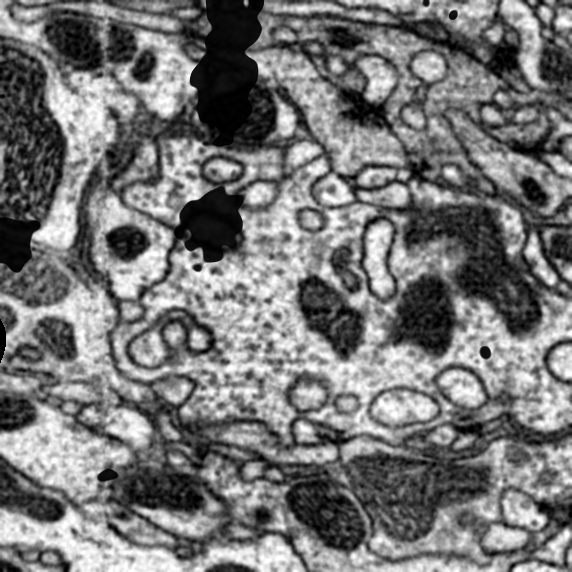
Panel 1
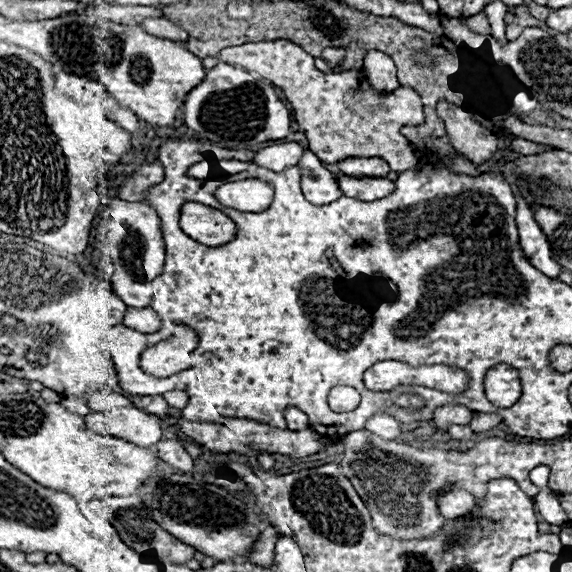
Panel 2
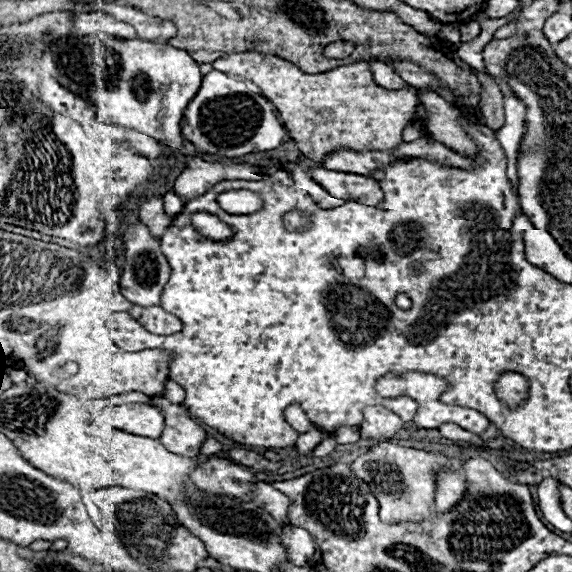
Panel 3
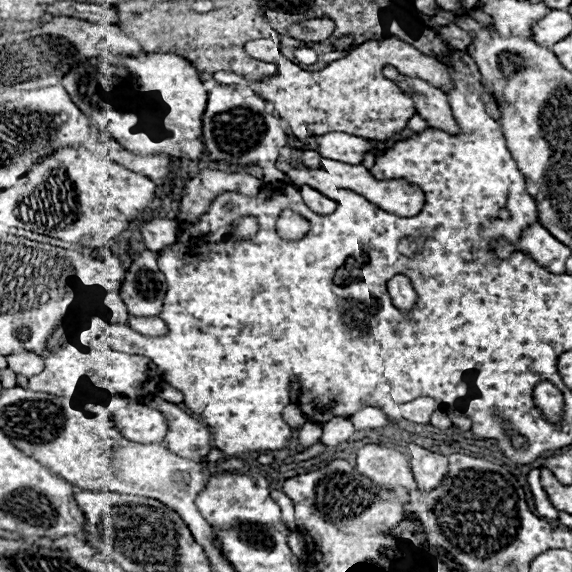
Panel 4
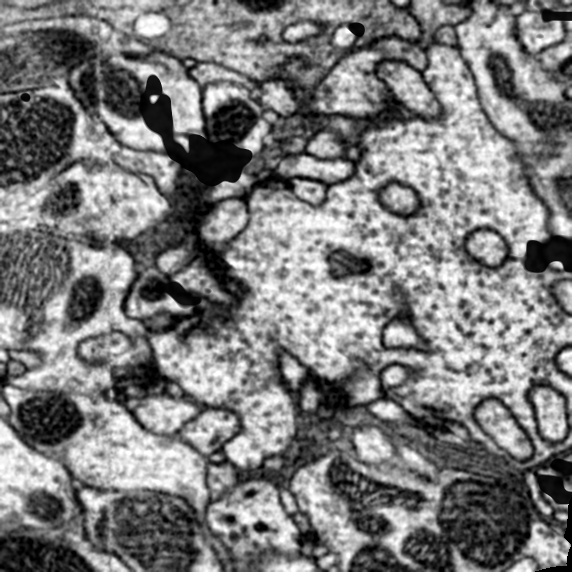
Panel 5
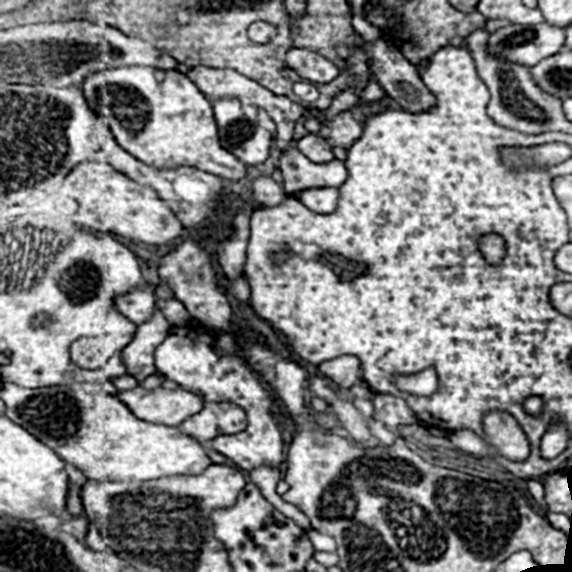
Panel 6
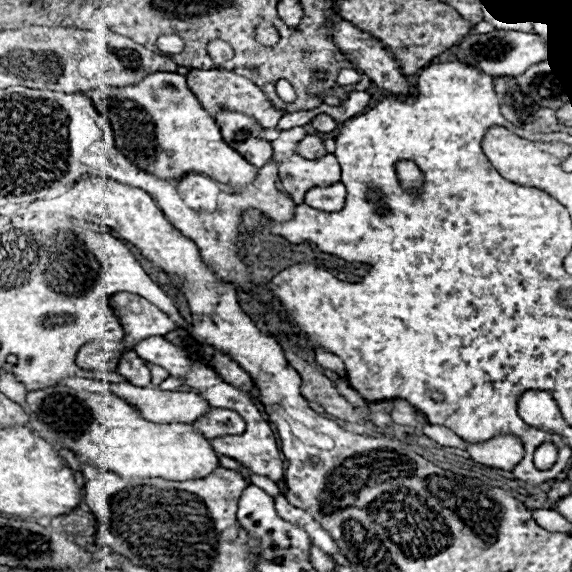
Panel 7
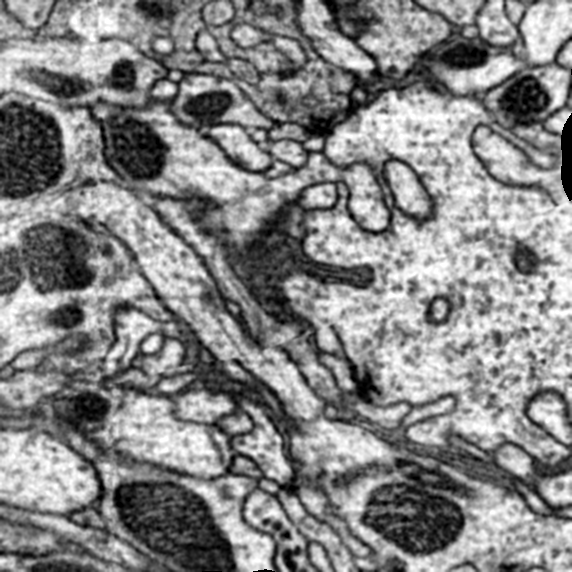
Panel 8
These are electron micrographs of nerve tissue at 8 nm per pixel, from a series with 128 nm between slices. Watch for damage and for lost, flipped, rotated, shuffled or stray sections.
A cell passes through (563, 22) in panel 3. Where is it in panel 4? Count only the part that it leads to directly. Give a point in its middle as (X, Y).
(558, 24)

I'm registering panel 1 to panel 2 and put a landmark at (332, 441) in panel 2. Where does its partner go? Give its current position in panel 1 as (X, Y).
(335, 446)

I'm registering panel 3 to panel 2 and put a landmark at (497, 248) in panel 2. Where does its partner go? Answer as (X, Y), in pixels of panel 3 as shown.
(506, 254)

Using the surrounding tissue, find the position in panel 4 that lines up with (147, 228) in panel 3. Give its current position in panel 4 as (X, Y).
(143, 234)

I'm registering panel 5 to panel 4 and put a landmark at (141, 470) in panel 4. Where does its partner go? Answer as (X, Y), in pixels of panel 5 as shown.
(144, 468)

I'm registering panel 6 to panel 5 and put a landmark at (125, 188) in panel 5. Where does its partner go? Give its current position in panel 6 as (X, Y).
(120, 183)

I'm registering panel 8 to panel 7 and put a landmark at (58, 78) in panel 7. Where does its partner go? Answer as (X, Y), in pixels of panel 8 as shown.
(51, 81)

